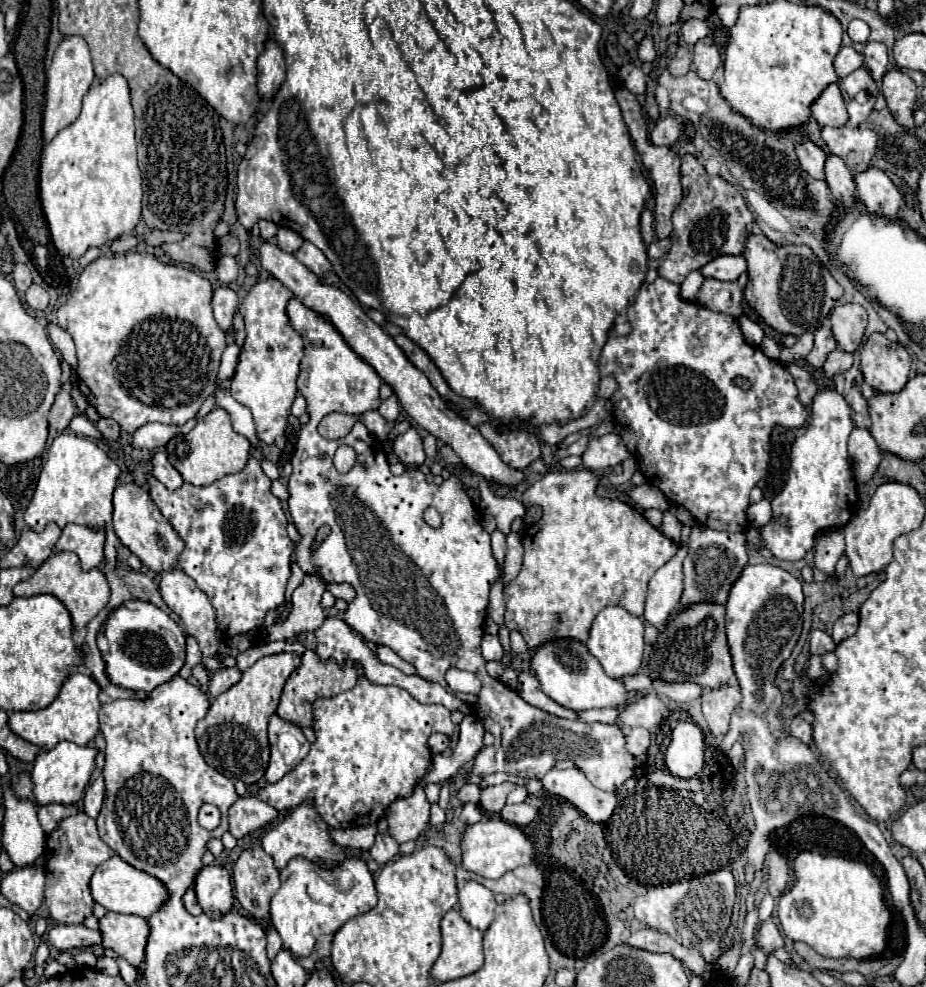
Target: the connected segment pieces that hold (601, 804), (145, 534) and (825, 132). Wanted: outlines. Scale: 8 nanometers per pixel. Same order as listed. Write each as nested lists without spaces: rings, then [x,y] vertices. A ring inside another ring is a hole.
[[[553,768],[541,778],[547,792],[565,798],[577,810],[581,810],[591,822],[607,822],[615,810],[617,796],[595,788],[581,770]]]
[[[119,484],[113,494],[113,506],[115,506],[115,512],[113,512],[115,534],[119,536],[121,544],[127,546],[135,556],[139,556],[139,560],[149,570],[167,572],[179,566],[179,556],[185,548],[185,542],[181,540],[181,536],[177,536],[169,520],[161,516],[159,508],[153,504],[147,490],[135,484]]]
[[[847,124],[841,128],[823,126],[821,138],[825,140],[831,154],[843,158],[843,162],[855,174],[869,166],[877,148],[877,134],[873,130],[861,130]]]

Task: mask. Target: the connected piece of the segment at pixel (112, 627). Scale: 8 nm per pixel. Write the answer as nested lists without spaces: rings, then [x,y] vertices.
[[[129,600],[121,604],[117,612],[111,612],[109,620],[99,632],[97,642],[111,682],[135,692],[151,692],[159,684],[169,682],[185,664],[183,628],[167,612],[143,600]]]

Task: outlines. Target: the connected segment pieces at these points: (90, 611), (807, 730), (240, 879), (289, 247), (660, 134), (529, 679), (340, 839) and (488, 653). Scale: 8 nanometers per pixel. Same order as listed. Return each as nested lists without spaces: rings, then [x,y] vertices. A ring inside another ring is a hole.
[[[55,552],[49,560],[45,560],[37,568],[33,576],[29,576],[29,580],[23,580],[21,584],[17,584],[13,588],[13,594],[15,596],[37,596],[37,594],[57,596],[71,612],[75,630],[81,630],[109,602],[109,582],[99,568],[93,568],[87,572],[81,570],[81,562],[75,552]]]
[[[793,718],[789,724],[789,734],[795,736],[797,740],[801,740],[803,744],[811,744],[813,736],[811,736],[811,724],[801,720],[801,718]]]
[[[261,846],[241,852],[233,866],[233,884],[237,900],[255,920],[269,916],[269,900],[279,888],[279,870]]]
[[[279,228],[279,232],[277,232],[277,244],[285,252],[297,252],[299,246],[303,244],[303,238],[301,238],[301,234],[293,232],[291,228]]]
[[[673,114],[660,118],[651,132],[651,142],[655,146],[671,146],[677,138],[679,138],[679,128],[677,128],[677,120]]]
[[[525,652],[525,654],[519,654],[519,656],[511,662],[511,668],[515,668],[515,670],[519,672],[519,682],[517,682],[517,692],[519,692],[519,696],[521,696],[525,702],[529,702],[529,704],[533,704],[533,706],[537,706],[537,708],[541,708],[541,710],[545,710],[545,712],[549,712],[549,714],[575,720],[575,718],[579,716],[579,712],[575,712],[575,710],[571,710],[571,708],[561,708],[561,704],[557,704],[555,700],[549,700],[549,696],[545,696],[545,694],[541,692],[539,680],[537,680],[537,678],[529,672],[529,668],[527,668],[527,660],[529,660],[529,654]]]
[[[359,826],[359,828],[345,828],[345,830],[329,830],[331,840],[341,846],[341,848],[351,848],[351,850],[369,850],[375,842],[377,826]]]
[[[485,636],[483,638],[483,644],[481,644],[481,650],[483,650],[483,658],[485,660],[501,660],[505,656],[505,650],[499,642],[497,636]]]

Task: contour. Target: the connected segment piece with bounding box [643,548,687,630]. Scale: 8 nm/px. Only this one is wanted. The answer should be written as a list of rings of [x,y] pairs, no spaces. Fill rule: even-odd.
[[[679,548],[677,554],[655,572],[649,580],[649,594],[645,602],[645,622],[653,628],[665,628],[665,620],[679,608],[679,598],[683,592],[683,558],[687,548]]]

